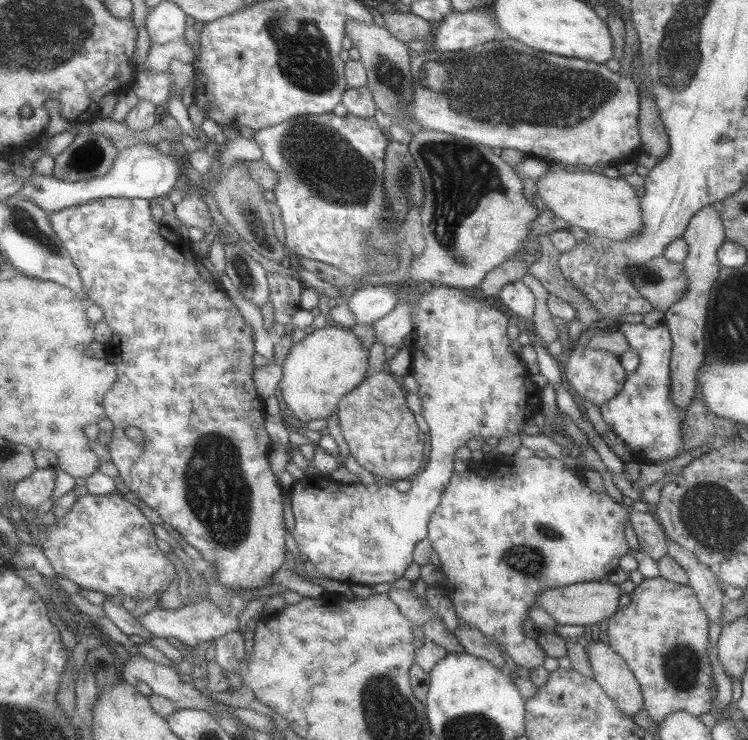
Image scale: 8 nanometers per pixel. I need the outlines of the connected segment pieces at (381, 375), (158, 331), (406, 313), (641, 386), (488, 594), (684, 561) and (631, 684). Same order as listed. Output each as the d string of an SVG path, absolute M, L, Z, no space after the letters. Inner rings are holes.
M382 370L370 373L358 387L341 399L337 413L349 452L366 472L390 482L417 474L423 460L423 446L417 440L417 426L393 374Z
M106 197L101 199L95 199L91 201L89 204L83 204L78 206L73 206L67 208L63 211L59 211L53 214L51 219L51 224L56 232L59 235L59 238L63 241L64 246L67 248L69 254L71 254L74 264L80 270L82 279L84 280L84 285L86 286L87 290L90 293L90 302L95 302L99 307L102 308L104 314L104 322L109 326L112 336L107 341L105 355L107 360L111 360L117 365L118 372L119 372L119 379L113 385L112 390L108 392L106 395L106 399L104 400L104 405L106 406L106 416L114 425L114 429L112 431L113 435L113 442L110 446L111 452L111 461L117 468L119 468L119 472L122 474L123 481L125 482L126 486L129 488L131 492L133 492L139 499L142 499L151 509L154 509L159 515L163 522L169 524L177 534L181 535L189 545L198 549L200 556L202 557L200 565L212 564L216 568L216 574L218 576L218 580L224 587L226 587L230 592L234 590L234 592L245 592L245 590L256 590L260 593L261 596L265 595L269 592L273 580L273 576L277 574L277 572L281 572L284 569L286 561L288 560L289 551L287 550L287 524L285 524L285 518L283 518L283 502L285 502L285 496L283 496L283 488L281 488L281 484L279 483L279 477L273 474L273 470L271 470L271 464L269 464L269 451L273 448L273 443L271 442L271 438L269 438L269 434L267 434L267 430L265 430L265 414L263 413L263 408L265 408L265 404L263 403L263 398L260 397L259 392L257 392L257 388L255 388L255 384L253 384L253 354L255 354L255 342L253 337L253 328L245 322L245 318L241 316L241 312L239 312L239 308L233 303L233 300L229 298L227 292L221 287L219 282L211 283L207 280L203 279L203 276L199 274L197 271L197 258L198 256L193 254L191 250L187 250L189 252L189 256L177 246L177 244L173 244L169 238L165 238L163 236L163 226L161 226L160 222L155 222L153 220L153 216L151 216L151 204L149 204L149 200L142 198L142 197ZM129 426L135 426L139 428L143 432L144 443L143 445L139 445L137 442L132 442L129 440L129 436L125 434L125 430L129 428Z
M405 295L383 318L372 323L375 342L381 346L401 348L405 337L413 332L409 302L411 295Z
M620 321L619 328L638 356L635 372L629 373L623 381L621 390L607 402L599 405L602 419L609 428L630 449L633 460L649 459L668 461L677 456L680 450L680 414L671 402L669 392L669 363L672 342L669 330L662 324L654 328L642 327L641 324L625 324Z
M533 455L516 460L505 476L501 472L497 474L497 470L489 476L481 476L472 468L463 474L453 472L428 522L429 536L426 537L440 560L439 577L433 585L441 587L452 600L458 620L481 631L519 666L519 670L542 666L543 649L535 639L523 635L521 622L529 619L527 609L535 603L539 591L606 580L618 568L619 558L629 550L623 536L625 522L629 523L628 512L618 498L609 491L593 492L560 460L551 457L541 459Z
M667 536L665 537L666 554L685 571L687 585L693 589L707 618L720 624L720 608L727 599L722 593L721 585L717 583L715 571L701 564L697 557L689 552L689 549L683 548Z
M594 638L587 646L587 659L593 672L592 680L609 696L617 708L632 720L643 710L639 683L621 657L605 643Z

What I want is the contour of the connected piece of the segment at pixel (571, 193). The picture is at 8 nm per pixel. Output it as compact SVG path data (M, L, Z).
M551 164L545 174L534 180L537 196L544 204L543 208L553 212L566 224L581 228L589 235L618 240L617 242L625 242L625 239L633 238L639 234L639 228L641 228L640 198L636 196L632 186L622 178L610 178L587 169L569 172L569 170L565 170L565 167L555 167Z

